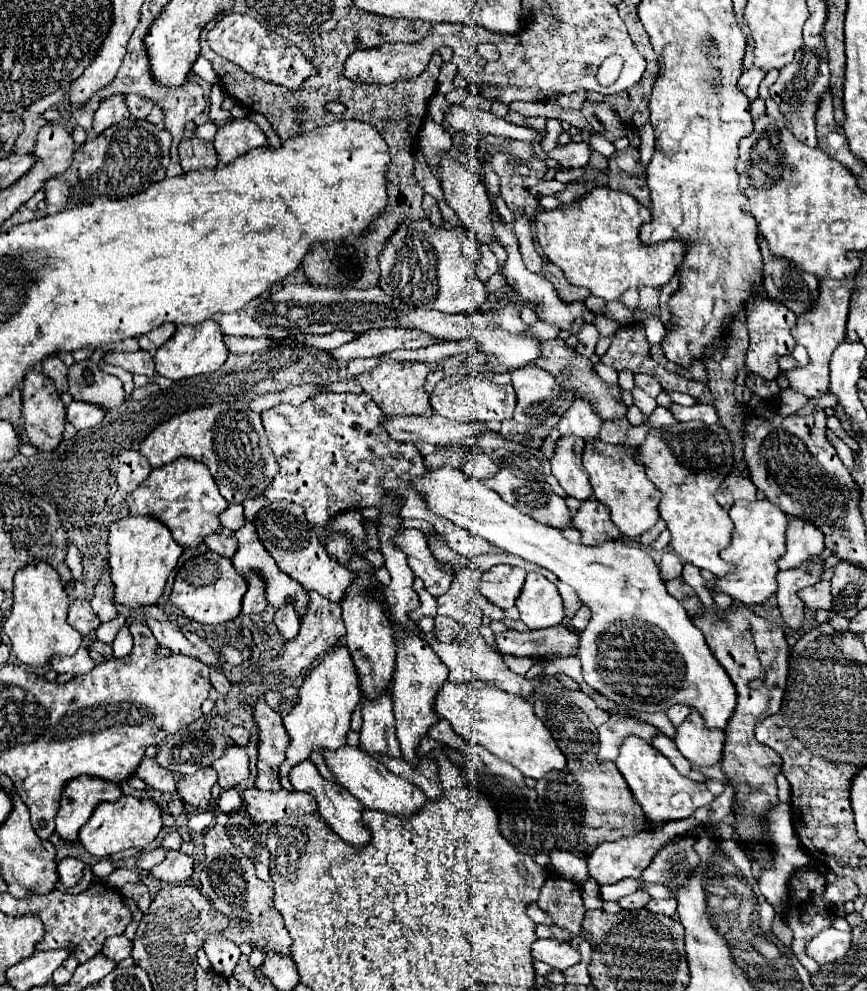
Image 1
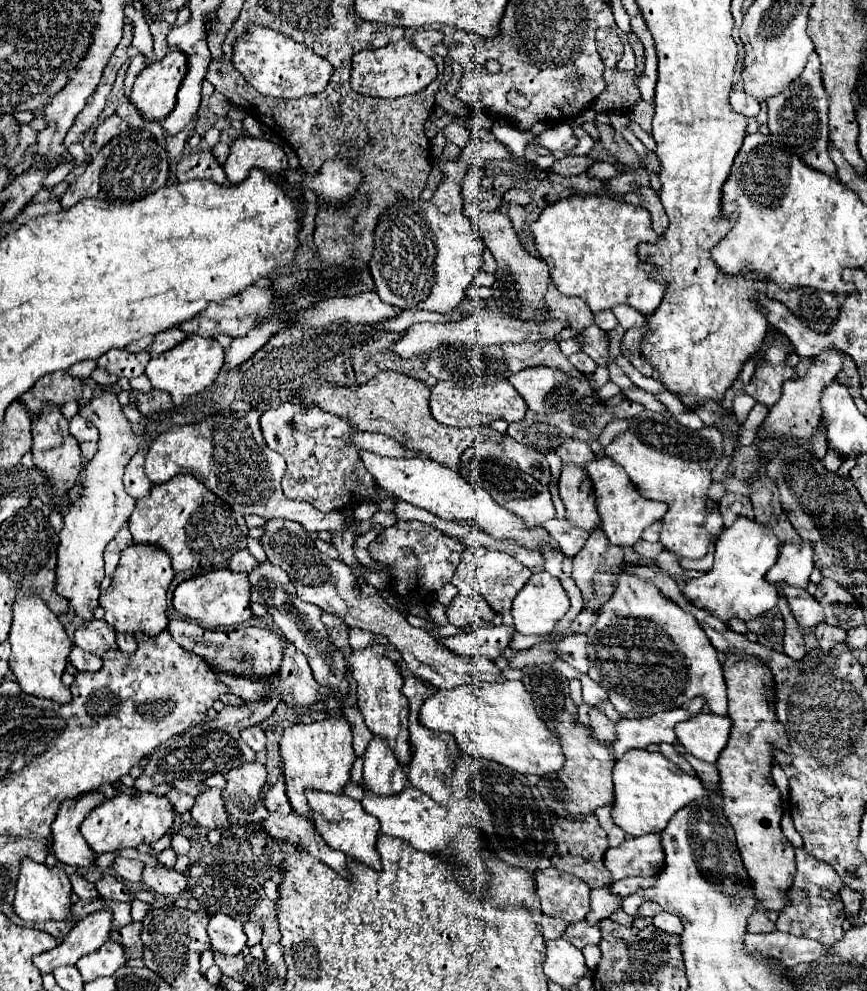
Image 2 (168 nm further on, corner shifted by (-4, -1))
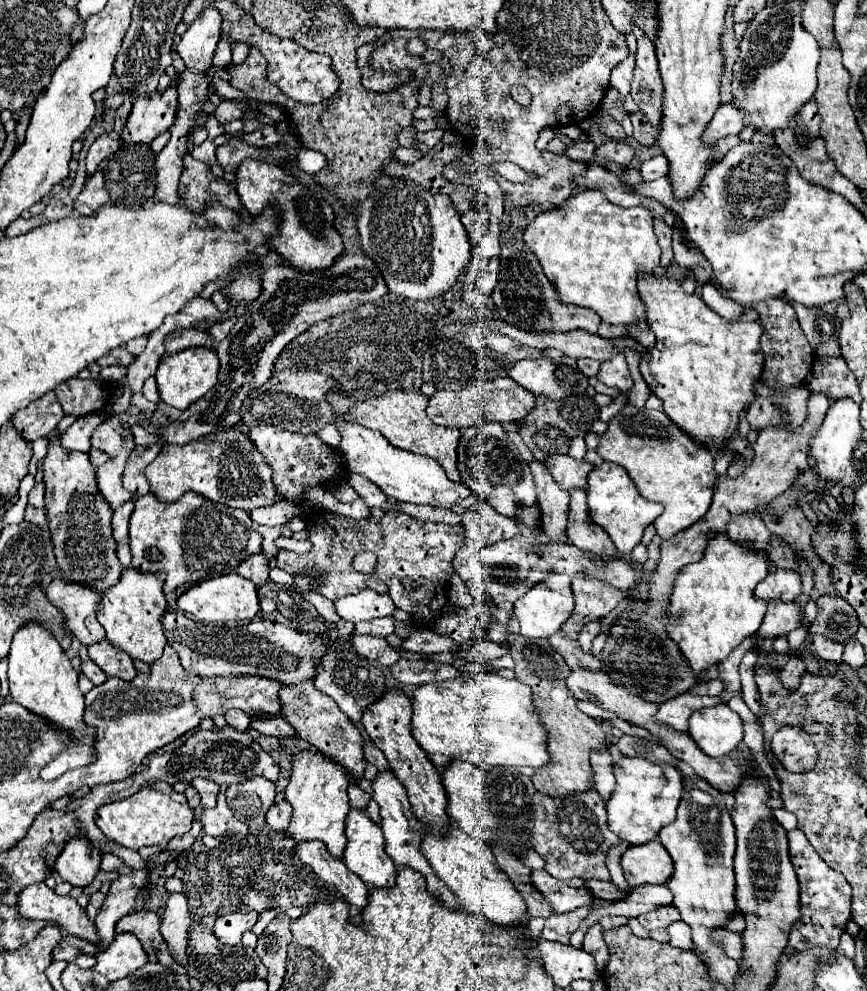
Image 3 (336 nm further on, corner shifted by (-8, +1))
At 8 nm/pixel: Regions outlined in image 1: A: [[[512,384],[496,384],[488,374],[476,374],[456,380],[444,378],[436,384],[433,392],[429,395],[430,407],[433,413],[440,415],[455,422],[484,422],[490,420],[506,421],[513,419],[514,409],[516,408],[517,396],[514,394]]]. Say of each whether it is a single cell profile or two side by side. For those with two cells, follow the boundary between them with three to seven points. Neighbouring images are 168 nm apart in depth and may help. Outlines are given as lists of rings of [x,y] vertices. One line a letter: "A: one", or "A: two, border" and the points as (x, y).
A: one

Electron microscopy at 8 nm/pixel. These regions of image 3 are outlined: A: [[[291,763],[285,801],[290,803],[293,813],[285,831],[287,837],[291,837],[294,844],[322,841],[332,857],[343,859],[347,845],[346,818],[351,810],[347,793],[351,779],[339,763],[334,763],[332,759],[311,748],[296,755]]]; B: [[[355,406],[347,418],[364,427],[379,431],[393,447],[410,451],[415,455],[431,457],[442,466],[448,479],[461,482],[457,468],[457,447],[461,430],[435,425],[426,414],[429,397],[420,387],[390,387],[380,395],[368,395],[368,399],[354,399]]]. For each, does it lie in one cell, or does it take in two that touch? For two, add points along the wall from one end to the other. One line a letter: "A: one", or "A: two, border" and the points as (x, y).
A: one
B: one

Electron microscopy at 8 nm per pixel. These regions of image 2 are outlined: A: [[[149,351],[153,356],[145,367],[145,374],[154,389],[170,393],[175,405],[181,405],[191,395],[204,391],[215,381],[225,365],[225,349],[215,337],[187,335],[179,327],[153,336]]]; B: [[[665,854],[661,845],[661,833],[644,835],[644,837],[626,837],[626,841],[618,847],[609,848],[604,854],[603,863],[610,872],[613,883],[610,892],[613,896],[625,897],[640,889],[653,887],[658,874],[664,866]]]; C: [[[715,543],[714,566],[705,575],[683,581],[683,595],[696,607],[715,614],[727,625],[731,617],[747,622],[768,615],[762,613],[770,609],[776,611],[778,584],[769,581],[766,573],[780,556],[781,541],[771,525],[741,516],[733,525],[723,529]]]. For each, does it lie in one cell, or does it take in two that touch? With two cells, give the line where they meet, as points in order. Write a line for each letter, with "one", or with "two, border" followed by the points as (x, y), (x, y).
A: two, border (187, 335), (170, 349), (153, 356)
B: two, border (657, 874), (647, 876), (632, 875), (613, 881)
C: one

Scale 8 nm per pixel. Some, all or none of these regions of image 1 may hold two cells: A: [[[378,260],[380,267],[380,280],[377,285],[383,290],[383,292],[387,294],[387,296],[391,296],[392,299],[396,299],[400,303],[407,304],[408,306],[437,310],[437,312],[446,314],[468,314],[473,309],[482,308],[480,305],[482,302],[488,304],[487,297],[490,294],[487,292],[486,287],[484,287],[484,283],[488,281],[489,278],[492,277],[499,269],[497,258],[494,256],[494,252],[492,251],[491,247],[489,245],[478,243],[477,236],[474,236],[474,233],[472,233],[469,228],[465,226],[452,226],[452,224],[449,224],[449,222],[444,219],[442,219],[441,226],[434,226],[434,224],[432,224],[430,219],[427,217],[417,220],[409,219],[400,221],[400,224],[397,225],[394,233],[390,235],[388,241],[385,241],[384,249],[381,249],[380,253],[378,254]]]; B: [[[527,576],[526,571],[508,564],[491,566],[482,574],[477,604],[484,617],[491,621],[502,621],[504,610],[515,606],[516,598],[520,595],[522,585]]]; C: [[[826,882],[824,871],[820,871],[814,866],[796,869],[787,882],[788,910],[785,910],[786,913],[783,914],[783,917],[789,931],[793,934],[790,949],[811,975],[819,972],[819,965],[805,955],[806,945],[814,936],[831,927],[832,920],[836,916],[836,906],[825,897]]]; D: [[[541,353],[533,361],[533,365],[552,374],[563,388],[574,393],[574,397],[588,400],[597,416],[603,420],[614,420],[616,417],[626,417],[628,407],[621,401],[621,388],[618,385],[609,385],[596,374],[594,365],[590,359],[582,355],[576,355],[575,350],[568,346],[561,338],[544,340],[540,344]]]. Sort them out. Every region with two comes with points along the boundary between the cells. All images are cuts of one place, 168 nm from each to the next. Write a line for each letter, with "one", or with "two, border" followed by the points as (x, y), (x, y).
A: two, border (480, 243), (481, 258), (477, 265), (476, 275), (483, 283)
B: two, border (482, 594), (491, 603), (503, 610)
C: one
D: one

